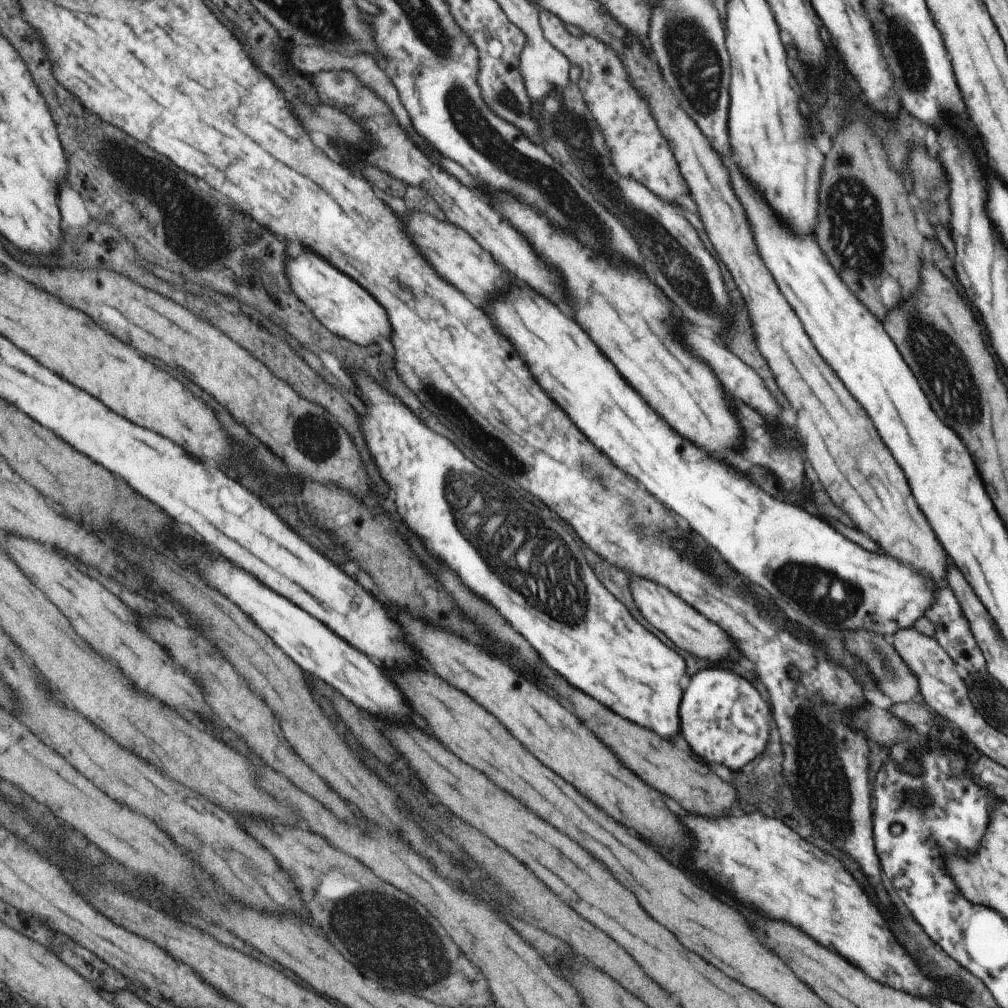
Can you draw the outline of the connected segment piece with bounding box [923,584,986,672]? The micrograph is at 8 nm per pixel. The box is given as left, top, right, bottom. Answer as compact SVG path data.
M945 584L939 586L939 590L935 590L934 604L926 608L923 616L935 625L935 640L938 641L939 646L955 664L963 666L967 672L977 672L985 669L985 655L978 647L978 643L970 631L969 621L962 611L961 605L957 602L957 598L953 598L951 590Z

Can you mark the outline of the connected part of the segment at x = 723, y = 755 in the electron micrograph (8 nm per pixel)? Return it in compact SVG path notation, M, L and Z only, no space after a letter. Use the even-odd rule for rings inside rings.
M709 668L691 676L682 694L679 712L683 712L683 740L699 760L738 771L763 752L769 708L747 680L723 668Z

